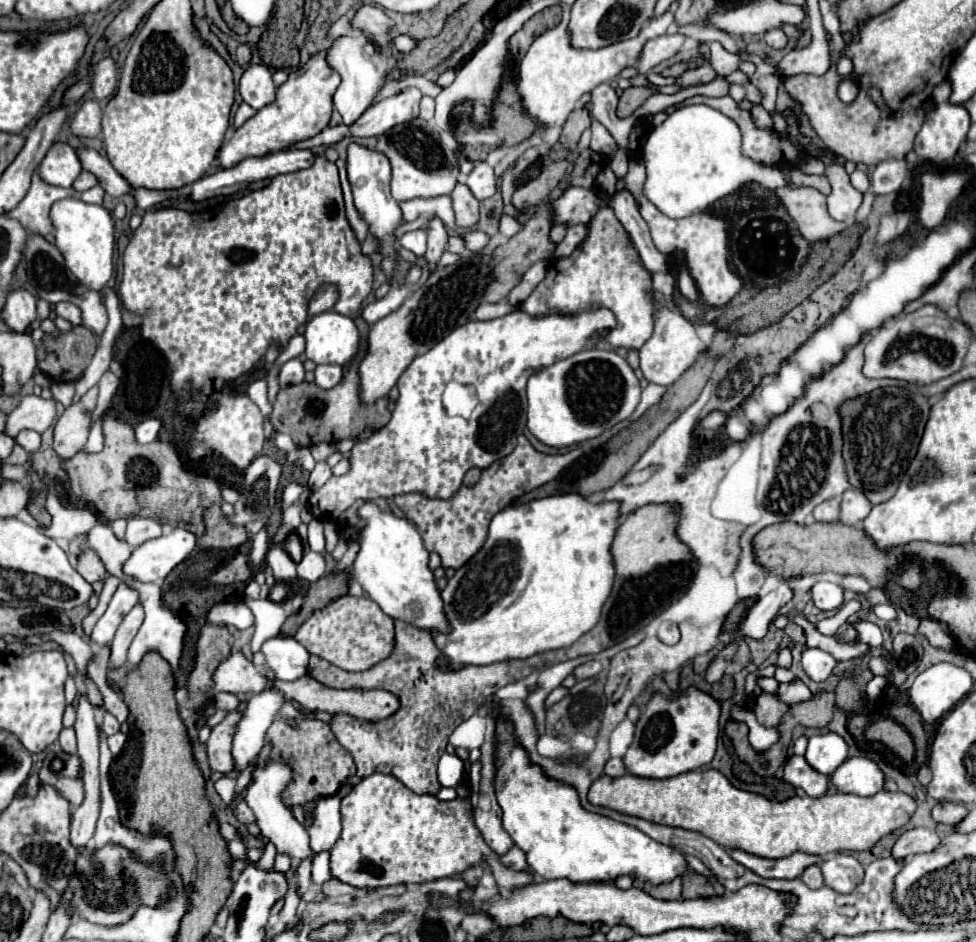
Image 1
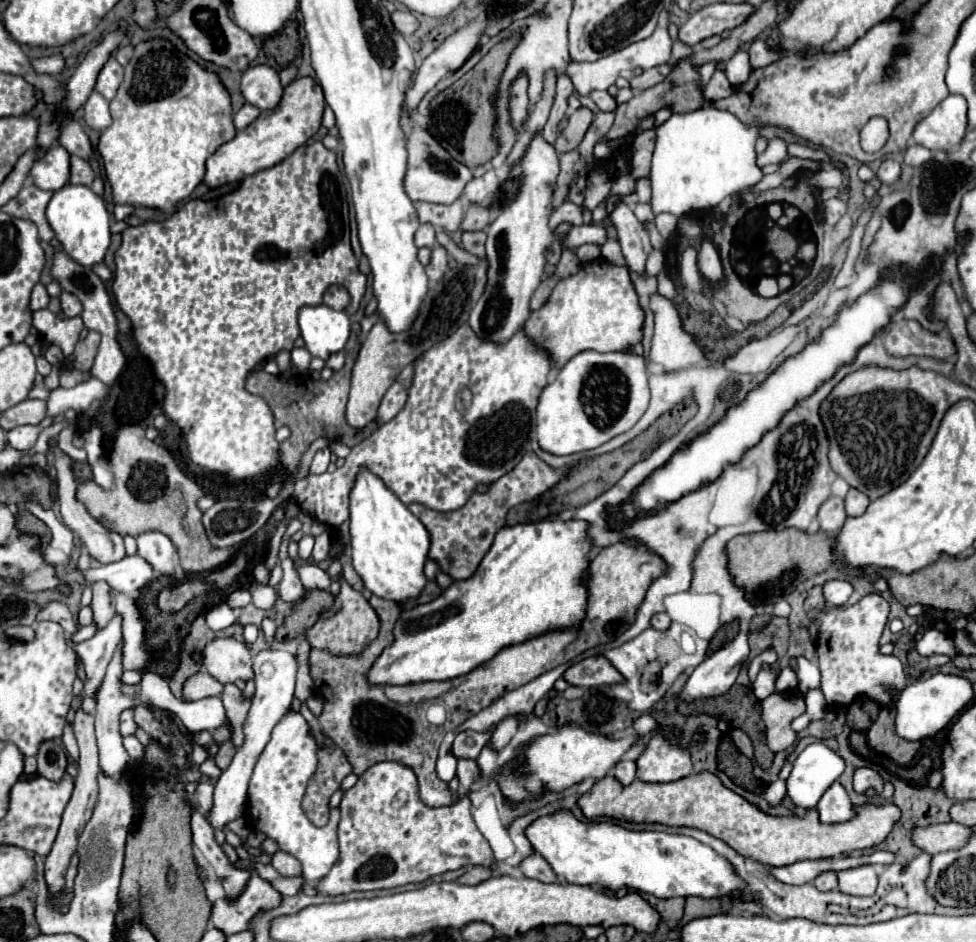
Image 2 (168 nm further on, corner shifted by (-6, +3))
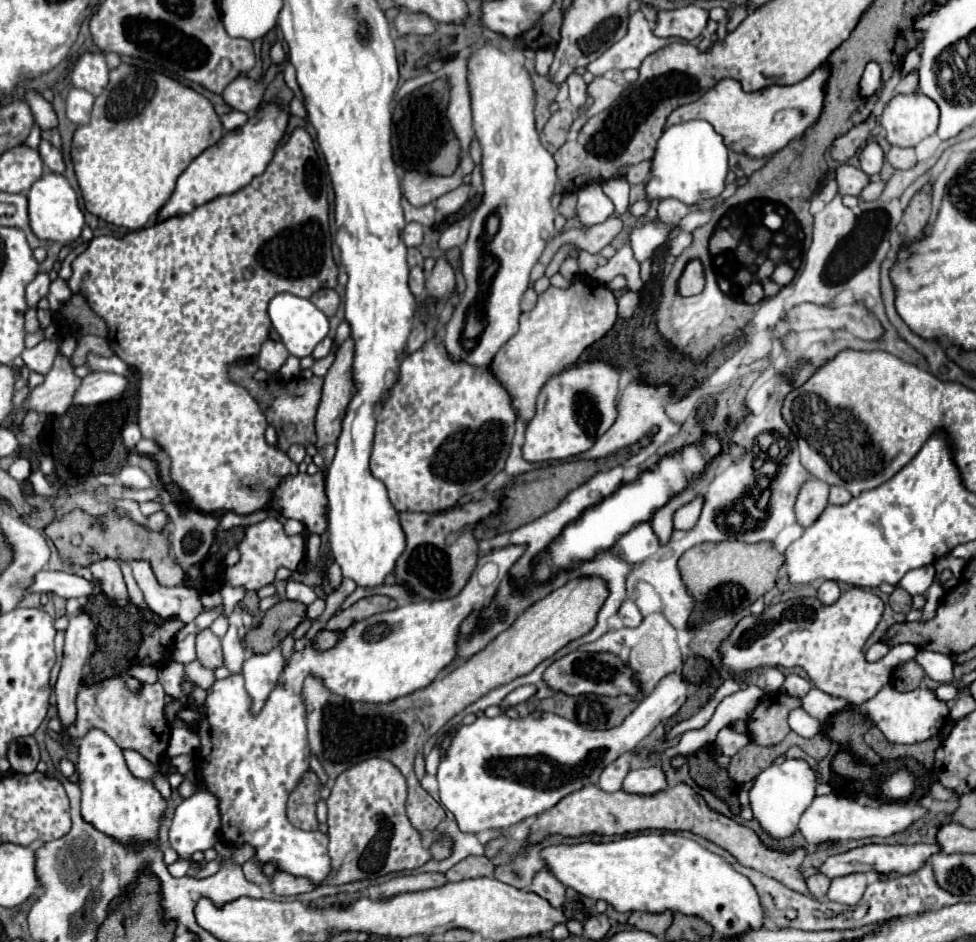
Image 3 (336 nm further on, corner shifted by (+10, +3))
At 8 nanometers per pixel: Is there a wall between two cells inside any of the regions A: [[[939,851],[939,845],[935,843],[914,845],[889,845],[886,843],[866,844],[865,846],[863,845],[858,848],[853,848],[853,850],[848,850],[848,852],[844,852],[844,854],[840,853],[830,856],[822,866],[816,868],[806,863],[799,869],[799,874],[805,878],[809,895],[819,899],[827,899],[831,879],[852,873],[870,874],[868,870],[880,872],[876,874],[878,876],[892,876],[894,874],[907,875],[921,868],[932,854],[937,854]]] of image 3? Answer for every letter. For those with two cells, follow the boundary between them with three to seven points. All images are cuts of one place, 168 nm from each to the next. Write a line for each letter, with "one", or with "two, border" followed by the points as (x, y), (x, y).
A: two, border (805, 879), (817, 872), (823, 873), (830, 879)

